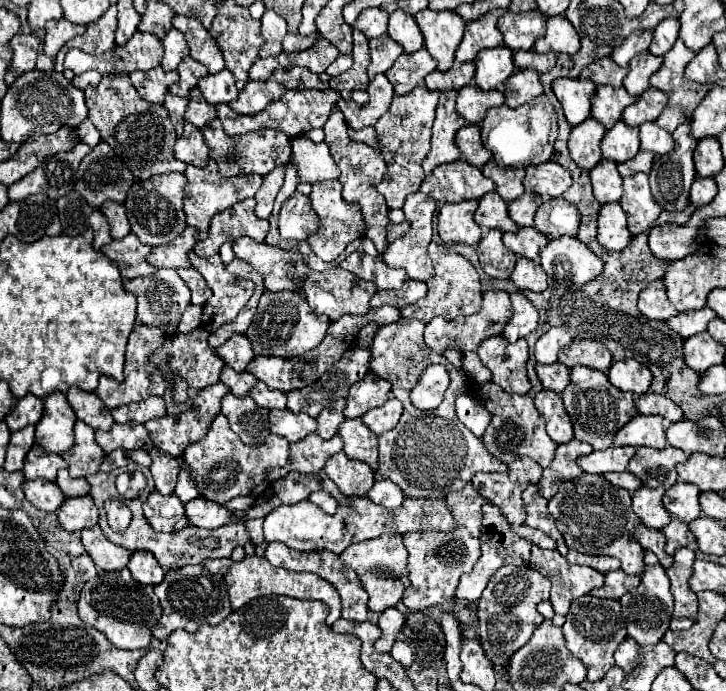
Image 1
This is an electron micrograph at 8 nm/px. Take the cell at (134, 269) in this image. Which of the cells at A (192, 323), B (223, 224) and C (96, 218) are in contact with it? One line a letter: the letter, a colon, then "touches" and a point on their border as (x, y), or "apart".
A: apart
B: apart
C: touches (105, 244)

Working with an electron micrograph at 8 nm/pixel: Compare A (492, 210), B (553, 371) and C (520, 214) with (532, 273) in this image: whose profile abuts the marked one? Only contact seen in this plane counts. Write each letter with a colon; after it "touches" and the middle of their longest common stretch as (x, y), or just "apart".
A: apart
B: apart
C: apart

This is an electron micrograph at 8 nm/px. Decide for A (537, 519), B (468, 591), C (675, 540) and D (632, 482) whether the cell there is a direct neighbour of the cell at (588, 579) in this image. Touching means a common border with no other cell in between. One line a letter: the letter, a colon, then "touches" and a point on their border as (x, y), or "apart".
A: touches (560, 553)
B: touches (530, 554)
C: apart
D: apart

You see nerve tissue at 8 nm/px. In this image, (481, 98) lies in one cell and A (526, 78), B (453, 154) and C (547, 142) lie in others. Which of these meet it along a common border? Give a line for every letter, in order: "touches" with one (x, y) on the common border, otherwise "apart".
A: touches (503, 95)
B: touches (457, 110)
C: touches (489, 109)

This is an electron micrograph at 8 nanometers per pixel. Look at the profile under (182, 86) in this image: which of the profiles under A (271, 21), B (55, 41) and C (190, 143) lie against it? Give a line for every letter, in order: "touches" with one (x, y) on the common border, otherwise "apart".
A: apart
B: apart
C: apart

